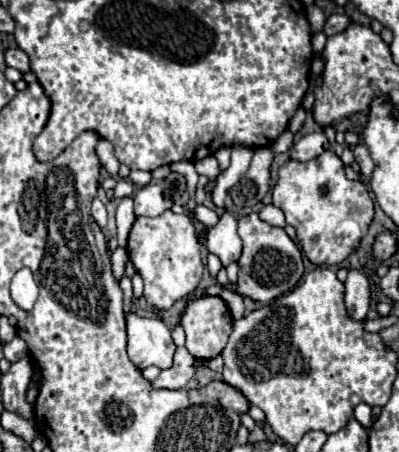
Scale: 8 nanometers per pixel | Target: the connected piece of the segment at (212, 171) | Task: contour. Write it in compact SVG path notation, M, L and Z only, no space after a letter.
M207 156L207 158L199 160L199 162L195 162L195 170L197 170L197 174L203 174L203 176L207 176L209 180L211 180L211 178L217 178L217 176L221 174L221 170L219 170L219 164L217 164L215 156Z

